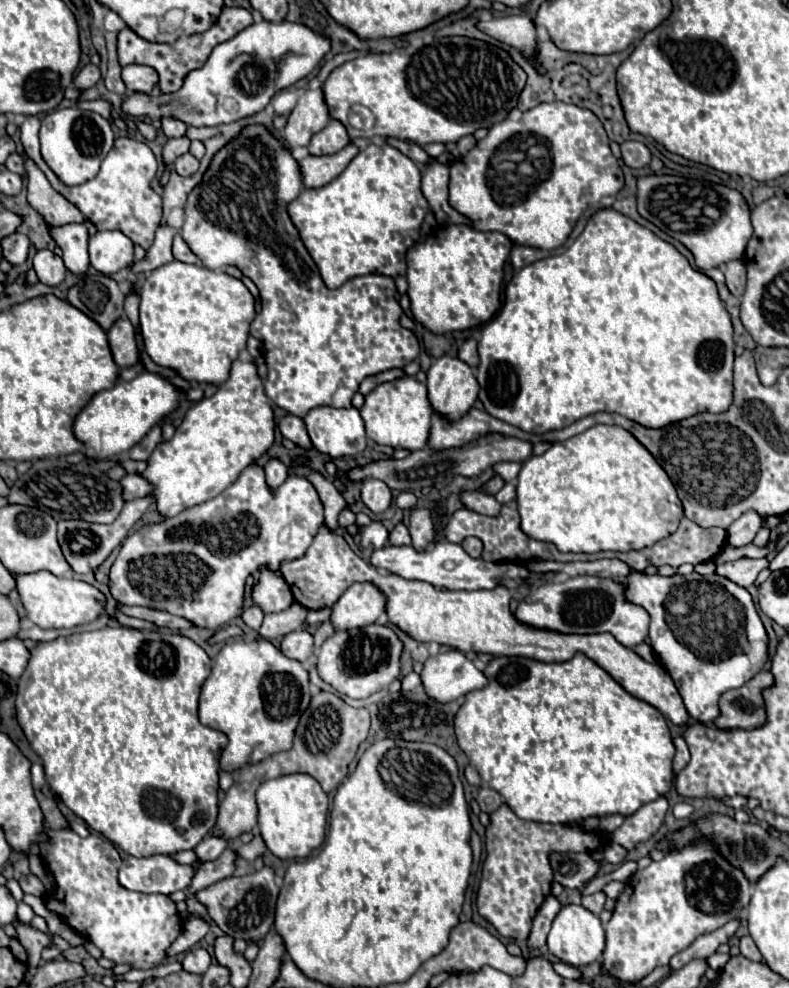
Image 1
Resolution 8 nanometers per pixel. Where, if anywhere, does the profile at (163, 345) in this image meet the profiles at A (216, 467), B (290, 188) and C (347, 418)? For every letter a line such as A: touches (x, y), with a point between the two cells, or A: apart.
A: touches (229, 370)
B: touches (211, 268)
C: apart

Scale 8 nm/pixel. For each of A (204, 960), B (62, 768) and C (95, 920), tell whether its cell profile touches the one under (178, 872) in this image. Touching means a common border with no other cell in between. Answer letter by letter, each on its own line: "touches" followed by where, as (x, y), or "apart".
A: apart
B: touches (146, 856)
C: touches (134, 890)

